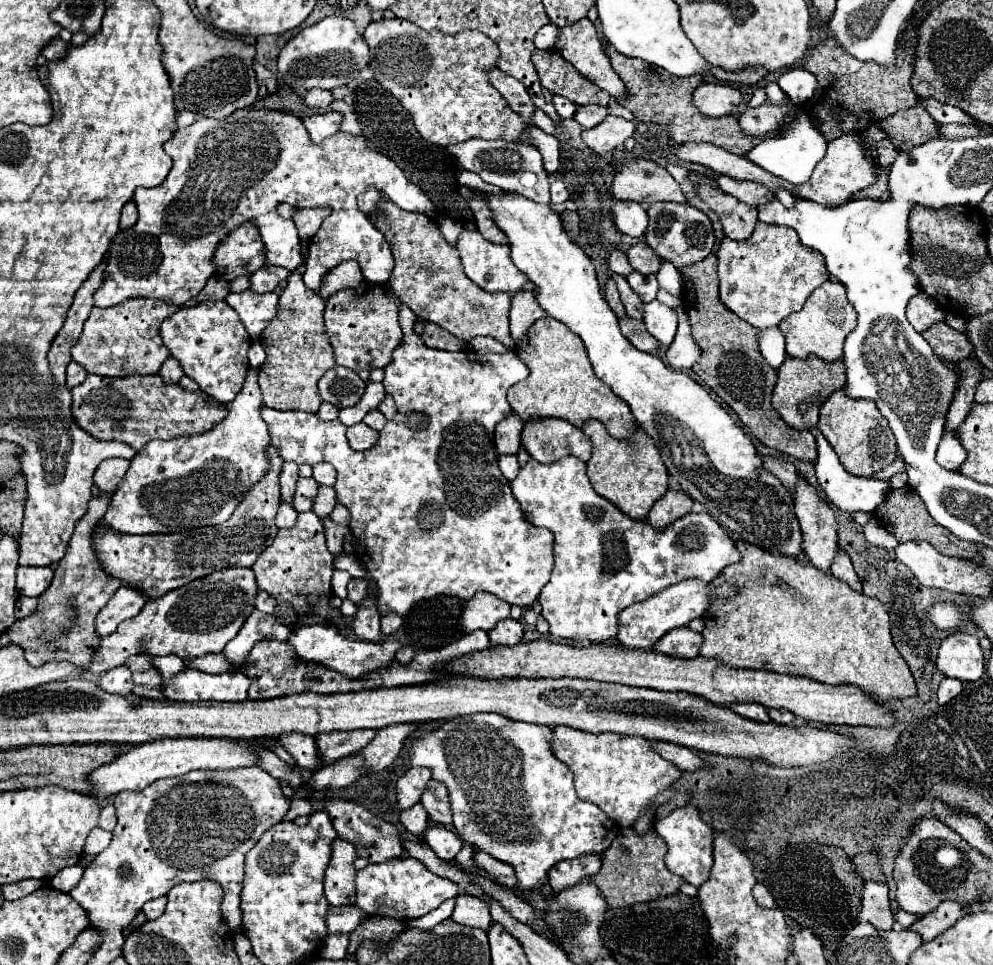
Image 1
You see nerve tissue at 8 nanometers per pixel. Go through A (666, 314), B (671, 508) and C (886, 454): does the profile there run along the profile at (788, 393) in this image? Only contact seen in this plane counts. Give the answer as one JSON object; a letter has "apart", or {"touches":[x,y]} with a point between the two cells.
{"A":"apart","B":"apart","C":{"touches":[823,404]}}

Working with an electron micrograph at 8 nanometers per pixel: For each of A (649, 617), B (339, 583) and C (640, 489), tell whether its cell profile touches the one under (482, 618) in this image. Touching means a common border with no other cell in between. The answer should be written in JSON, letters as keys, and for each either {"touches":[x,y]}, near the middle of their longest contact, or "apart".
{"A":"apart","B":"apart","C":"apart"}

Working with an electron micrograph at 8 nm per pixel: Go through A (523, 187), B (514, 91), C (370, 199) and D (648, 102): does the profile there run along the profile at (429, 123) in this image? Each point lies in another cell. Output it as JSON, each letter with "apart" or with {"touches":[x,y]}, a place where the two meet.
{"A":{"touches":[486,139]},"B":{"touches":[504,98]},"C":"apart","D":"apart"}

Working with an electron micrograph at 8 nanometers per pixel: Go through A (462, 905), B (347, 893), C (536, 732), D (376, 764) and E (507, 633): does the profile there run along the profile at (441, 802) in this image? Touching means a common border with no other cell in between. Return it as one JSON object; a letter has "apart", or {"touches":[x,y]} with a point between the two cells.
{"A":"apart","B":"apart","C":{"touches":[448,797]},"D":"apart","E":"apart"}

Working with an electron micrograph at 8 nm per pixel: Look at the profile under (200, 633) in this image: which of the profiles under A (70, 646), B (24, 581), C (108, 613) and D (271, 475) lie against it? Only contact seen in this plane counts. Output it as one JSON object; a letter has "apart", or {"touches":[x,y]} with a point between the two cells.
{"A":{"touches":[93,654]},"B":"apart","C":{"touches":[125,621]},"D":{"touches":[199,578]}}

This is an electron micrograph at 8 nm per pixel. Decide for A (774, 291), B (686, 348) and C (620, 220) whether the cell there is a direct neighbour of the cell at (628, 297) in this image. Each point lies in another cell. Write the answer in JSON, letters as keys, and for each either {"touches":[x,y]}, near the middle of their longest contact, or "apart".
{"A":"apart","B":"apart","C":"apart"}

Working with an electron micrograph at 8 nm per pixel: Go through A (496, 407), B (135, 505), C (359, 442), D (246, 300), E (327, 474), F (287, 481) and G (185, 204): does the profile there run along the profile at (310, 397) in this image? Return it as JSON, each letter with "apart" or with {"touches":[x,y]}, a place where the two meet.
{"A":{"touches":[289,410]},"B":{"touches":[260,388]},"C":"apart","D":{"touches":[273,317]},"E":"apart","F":"apart","G":{"touches":[307,286]}}

